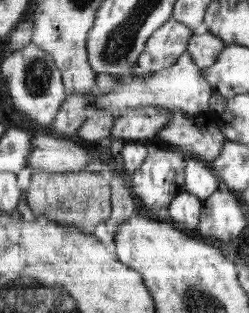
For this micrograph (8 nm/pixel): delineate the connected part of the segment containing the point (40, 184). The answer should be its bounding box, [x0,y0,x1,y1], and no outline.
[25,170,111,234]

